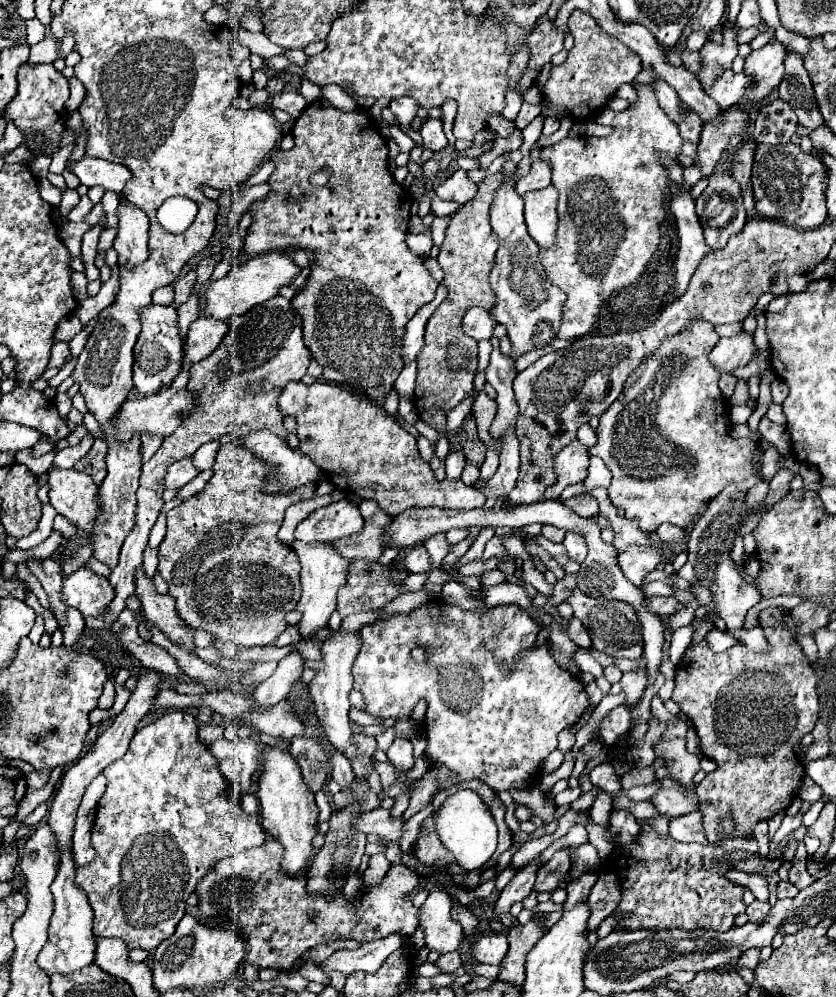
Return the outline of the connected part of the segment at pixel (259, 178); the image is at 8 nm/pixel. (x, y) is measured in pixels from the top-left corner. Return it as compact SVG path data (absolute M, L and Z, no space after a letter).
M268 160L268 162L264 162L242 186L244 188L248 188L248 186L256 186L256 184L262 184L262 182L268 182L268 178L270 178L270 174L274 172L274 164Z

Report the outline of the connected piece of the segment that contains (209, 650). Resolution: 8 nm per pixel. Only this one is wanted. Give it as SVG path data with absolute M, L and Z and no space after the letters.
M213 645L206 648L196 648L193 654L196 654L196 656L208 663L215 663L222 659L221 655Z

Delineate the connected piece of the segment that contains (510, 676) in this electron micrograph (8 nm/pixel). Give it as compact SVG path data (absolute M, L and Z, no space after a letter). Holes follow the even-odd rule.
M424 602L422 606L414 608L412 612L408 614L394 614L386 620L376 620L372 624L366 624L360 628L360 652L354 660L354 666L352 666L352 676L354 676L354 688L362 692L364 696L364 702L366 702L366 712L376 716L376 718L410 718L414 710L414 706L418 704L420 700L425 700L428 704L428 710L426 710L426 716L424 716L424 724L426 724L426 740L428 740L428 746L426 746L426 758L430 762L428 766L428 772L412 784L412 796L410 796L410 806L408 810L402 814L402 820L410 820L416 812L424 810L430 802L429 798L433 796L435 791L439 788L438 784L438 764L445 766L452 774L456 774L456 782L464 782L464 780L472 780L472 778L478 778L482 782L486 782L492 790L496 792L504 792L504 790L512 790L512 788L526 788L530 786L532 778L534 778L534 764L538 764L540 760L544 760L554 748L556 748L556 734L562 730L562 728L568 728L572 726L574 722L580 720L580 716L590 708L590 700L588 700L588 694L584 690L584 684L572 676L570 672L562 670L554 658L548 654L546 646L534 646L536 644L536 636L540 632L538 628L540 624L524 610L520 608L518 604L500 604L500 606L492 606L492 608L486 608L486 610L480 610L480 612L468 612L468 610L462 610L458 608L456 604L450 604L450 602ZM414 648L422 648L426 658L424 658L424 664L418 664L414 658L412 658L412 650ZM516 654L522 654L520 662L516 664Z

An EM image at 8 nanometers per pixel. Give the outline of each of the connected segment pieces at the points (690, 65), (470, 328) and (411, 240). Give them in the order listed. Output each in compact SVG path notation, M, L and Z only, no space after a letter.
M682 50L682 62L684 62L684 66L690 72L694 72L694 76L698 76L698 70L700 70L700 56L698 56L698 52Z
M480 306L468 308L468 312L462 318L462 330L466 336L472 336L474 340L492 338L496 322L492 320L492 314Z
M408 234L406 236L406 242L410 244L410 248L412 248L412 252L416 252L416 254L420 254L420 256L428 256L428 252L430 252L430 248L432 248L432 238L430 238L430 234Z

